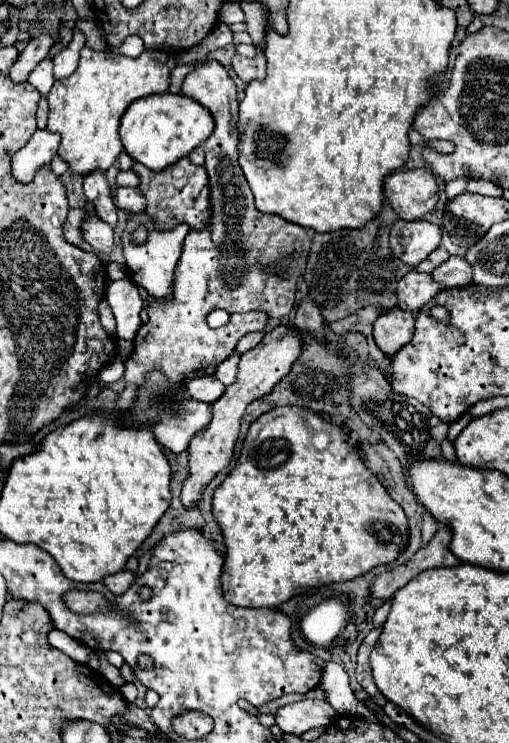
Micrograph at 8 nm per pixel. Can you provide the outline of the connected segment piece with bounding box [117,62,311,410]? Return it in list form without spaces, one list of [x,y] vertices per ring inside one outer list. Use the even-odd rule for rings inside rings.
[[[217,62],[199,64],[185,78],[181,92],[205,106],[215,120],[215,130],[203,144],[205,170],[211,188],[211,220],[209,226],[191,230],[185,236],[183,254],[175,270],[171,306],[165,306],[165,300],[155,300],[147,306],[149,322],[139,328],[133,340],[133,356],[125,364],[127,386],[117,398],[117,410],[129,408],[135,402],[135,390],[151,368],[163,370],[173,382],[185,382],[195,376],[213,376],[217,366],[235,352],[241,336],[263,330],[269,318],[287,316],[293,308],[297,280],[303,274],[303,264],[307,262],[311,246],[305,228],[285,222],[279,216],[261,214],[253,204],[251,188],[247,188],[247,180],[237,162],[239,133],[233,133],[233,130],[239,101],[236,86],[227,70]],[[283,258],[287,260],[283,274],[265,270],[277,266],[275,262],[281,262]],[[211,302],[215,308],[223,308],[231,314],[231,320],[217,330],[209,328],[205,320],[213,310]]]

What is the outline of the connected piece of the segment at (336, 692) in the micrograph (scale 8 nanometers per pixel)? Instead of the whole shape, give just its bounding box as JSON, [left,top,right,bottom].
[319,662,379,722]

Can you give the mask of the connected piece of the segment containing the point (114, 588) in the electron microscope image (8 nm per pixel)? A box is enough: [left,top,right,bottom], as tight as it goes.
[103,570,135,594]

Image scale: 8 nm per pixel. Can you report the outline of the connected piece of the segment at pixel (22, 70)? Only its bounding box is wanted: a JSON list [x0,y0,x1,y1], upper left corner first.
[7,34,53,82]

